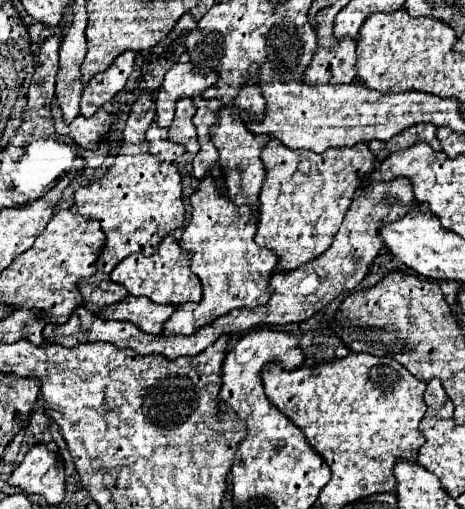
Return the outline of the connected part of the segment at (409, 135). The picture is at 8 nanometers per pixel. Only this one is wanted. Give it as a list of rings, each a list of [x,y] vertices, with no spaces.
[[[420,123],[420,125],[414,125],[414,127],[408,127],[406,131],[398,133],[394,139],[398,149],[408,149],[410,145],[416,145],[416,143],[428,143],[434,151],[440,151],[440,143],[438,143],[438,137],[436,137],[436,127],[430,125],[430,123]]]

